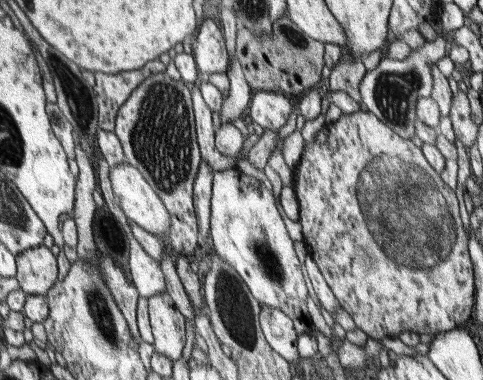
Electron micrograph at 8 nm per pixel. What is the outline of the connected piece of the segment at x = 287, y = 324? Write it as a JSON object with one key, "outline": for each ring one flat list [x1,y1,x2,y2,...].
{"outline":[[262,306,260,328,264,332,266,342,272,346,274,352,278,352,284,360,294,364,296,360,300,360,296,354,296,328,290,316,286,316,282,310]]}

